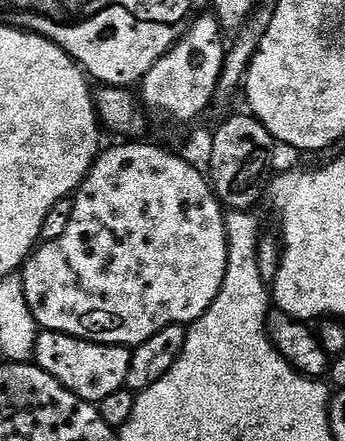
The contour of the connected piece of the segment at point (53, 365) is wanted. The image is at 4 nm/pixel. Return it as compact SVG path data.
M44 331L37 339L34 361L74 395L84 401L99 403L106 395L114 395L114 391L127 386L131 358L132 349L123 345L100 345L97 341Z

